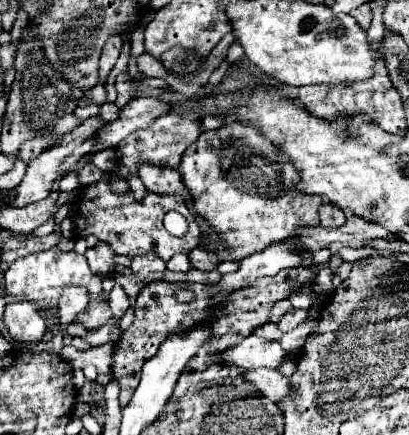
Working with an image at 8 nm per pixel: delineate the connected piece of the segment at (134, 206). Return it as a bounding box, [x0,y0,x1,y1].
[72,177,200,261]

